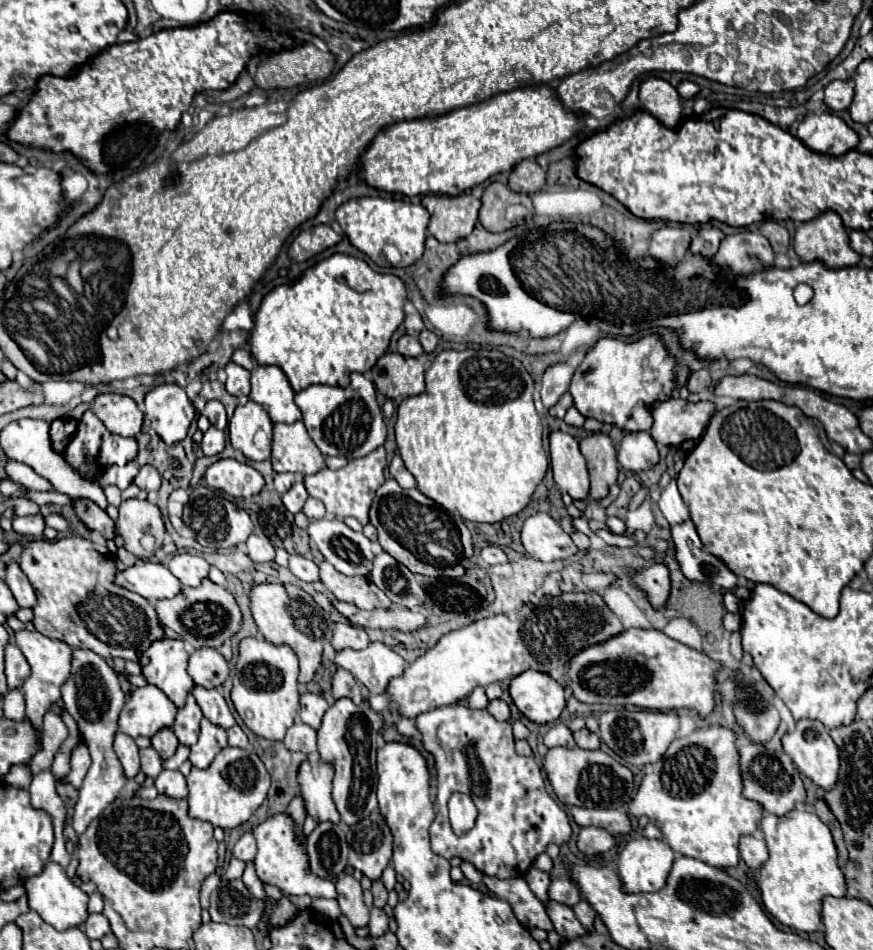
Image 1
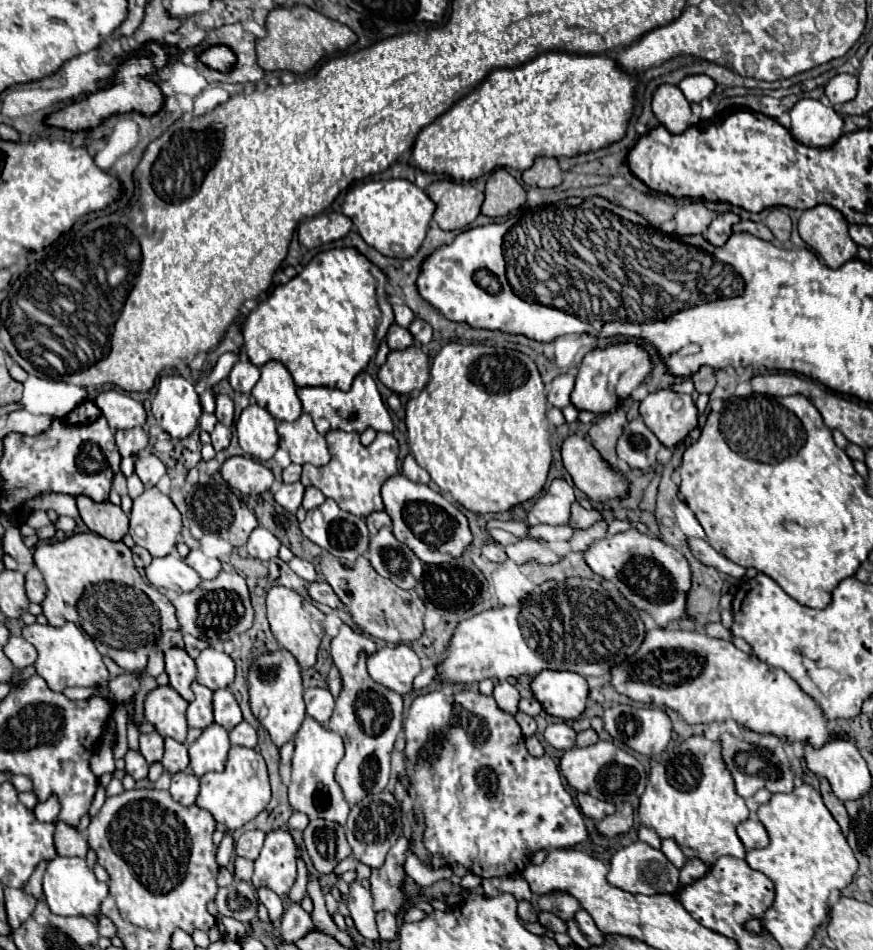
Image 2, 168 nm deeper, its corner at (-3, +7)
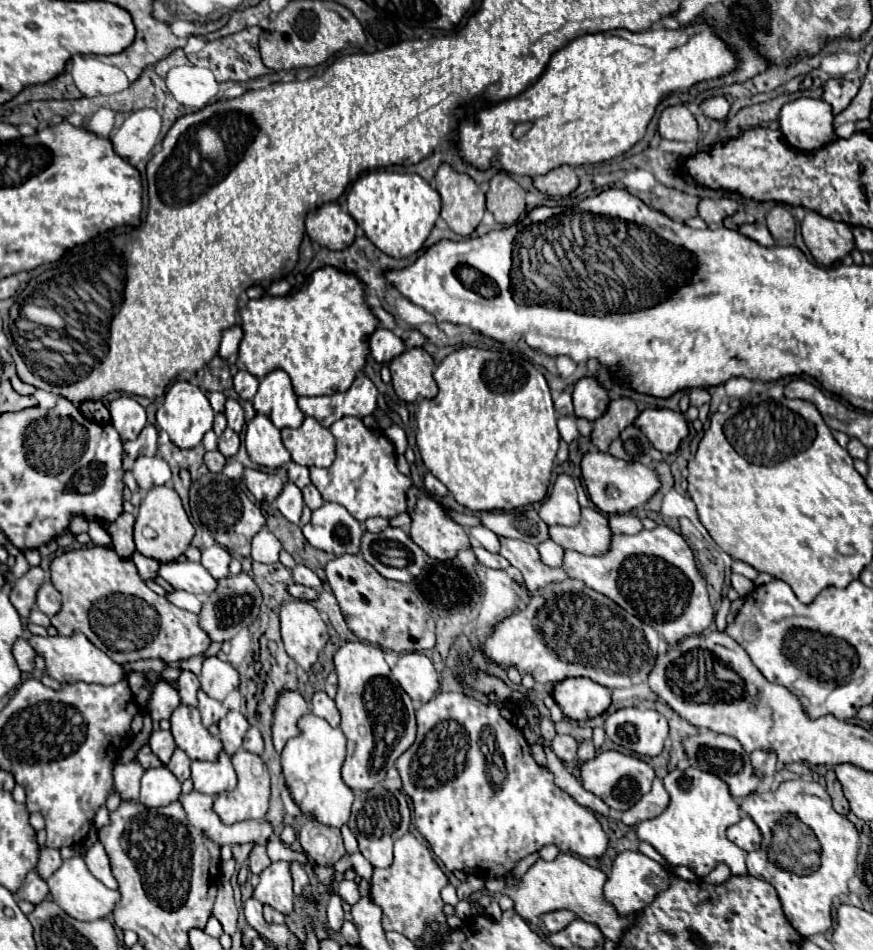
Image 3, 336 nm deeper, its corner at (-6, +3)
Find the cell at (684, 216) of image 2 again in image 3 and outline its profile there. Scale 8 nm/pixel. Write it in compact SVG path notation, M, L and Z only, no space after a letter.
M703 199L697 207L697 215L707 223L707 225L719 225L725 217L733 215L737 211L737 203L731 199Z

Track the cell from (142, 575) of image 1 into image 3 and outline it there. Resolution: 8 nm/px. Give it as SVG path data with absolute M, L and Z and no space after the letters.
M165 563L159 567L157 575L163 577L173 589L183 589L195 595L207 595L213 587L217 587L217 581L205 571L205 567L201 567L201 563Z

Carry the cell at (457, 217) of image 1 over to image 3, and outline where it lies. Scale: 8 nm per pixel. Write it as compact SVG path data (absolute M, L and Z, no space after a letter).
M447 165L437 169L435 189L441 195L441 217L447 221L449 229L457 235L469 237L483 219L485 193L469 175L455 173Z

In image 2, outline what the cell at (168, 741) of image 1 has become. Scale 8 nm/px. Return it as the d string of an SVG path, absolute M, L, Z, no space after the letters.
M166 737L164 739L166 743L166 751L164 751L164 757L162 757L162 765L168 773L178 773L178 771L184 771L188 767L188 749L186 745Z

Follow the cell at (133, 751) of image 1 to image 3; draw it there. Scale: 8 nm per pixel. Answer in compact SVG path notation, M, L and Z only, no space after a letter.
M155 767L147 769L141 777L141 795L139 801L147 807L163 807L165 803L171 803L181 793L181 781L167 769L167 767Z

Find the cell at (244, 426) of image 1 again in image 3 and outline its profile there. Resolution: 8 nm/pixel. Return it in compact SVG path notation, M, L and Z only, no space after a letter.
M255 415L247 423L245 447L251 461L267 469L277 469L291 459L289 451L281 443L279 429L275 429L267 415Z

